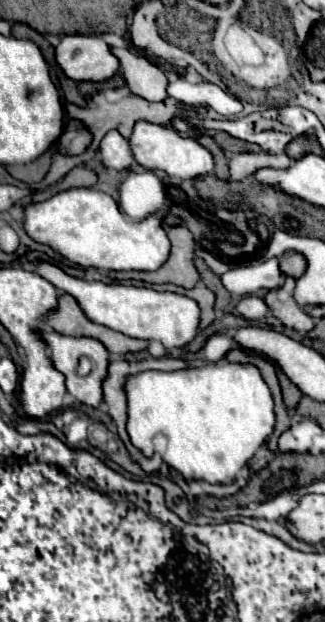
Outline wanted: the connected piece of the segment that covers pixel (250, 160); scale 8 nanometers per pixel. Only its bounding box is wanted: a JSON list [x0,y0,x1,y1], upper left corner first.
[229,151,291,181]

